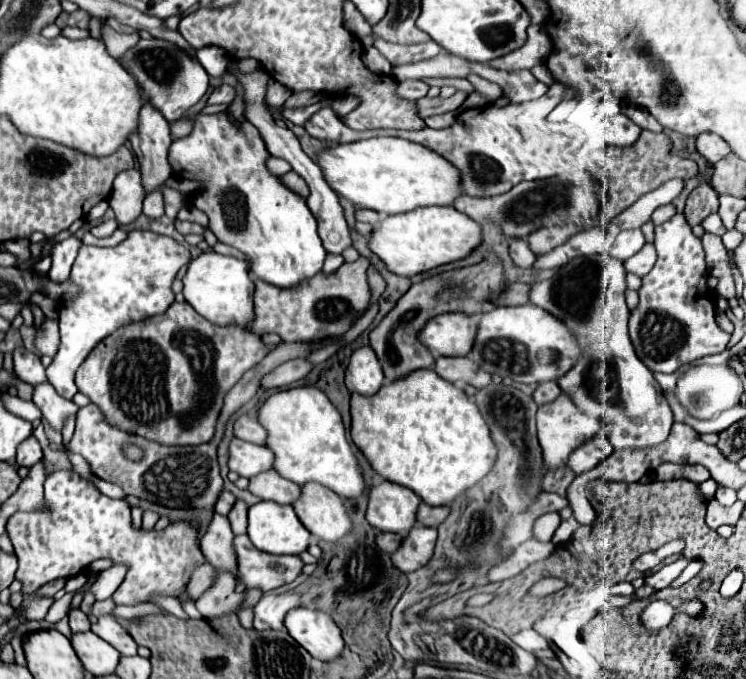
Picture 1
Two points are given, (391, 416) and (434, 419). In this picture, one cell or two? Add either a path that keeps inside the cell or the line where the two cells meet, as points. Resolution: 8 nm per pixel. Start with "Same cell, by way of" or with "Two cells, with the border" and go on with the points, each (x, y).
Same cell, by way of (422, 421)

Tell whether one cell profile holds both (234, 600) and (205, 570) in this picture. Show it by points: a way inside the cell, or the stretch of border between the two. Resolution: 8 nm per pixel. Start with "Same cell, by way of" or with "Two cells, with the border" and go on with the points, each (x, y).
Two cells, with the border (195, 602), (198, 597), (202, 596), (202, 593), (206, 592), (206, 589), (210, 588), (210, 585), (213, 585), (213, 580), (215, 577), (215, 568)

